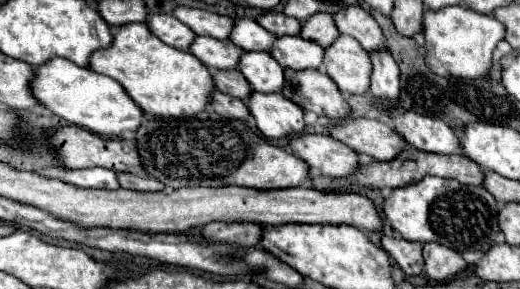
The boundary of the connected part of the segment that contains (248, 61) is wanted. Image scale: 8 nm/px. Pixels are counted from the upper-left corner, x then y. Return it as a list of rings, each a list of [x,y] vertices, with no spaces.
[[[264,51],[244,53],[238,69],[258,93],[280,93],[286,81],[284,69],[278,65],[278,61],[274,61],[270,53]]]

